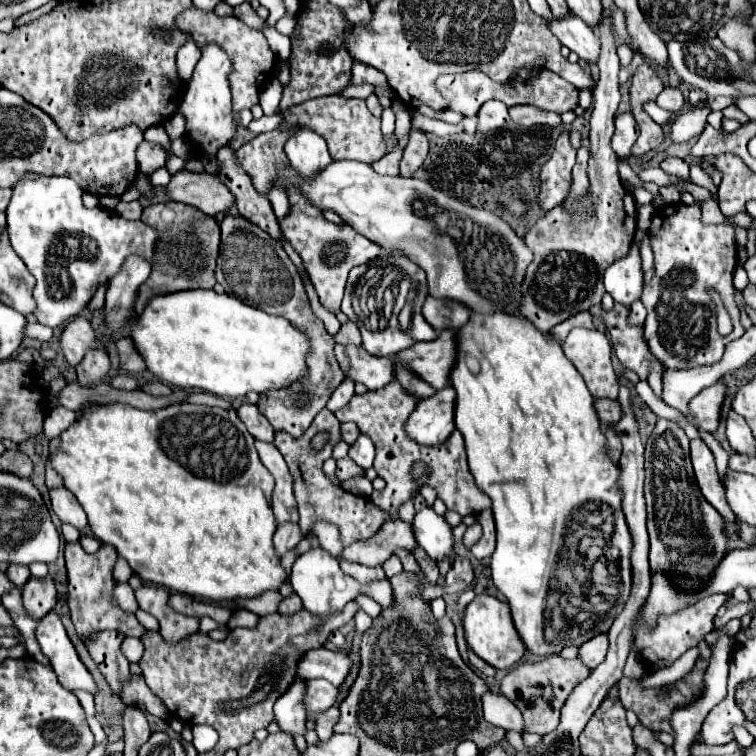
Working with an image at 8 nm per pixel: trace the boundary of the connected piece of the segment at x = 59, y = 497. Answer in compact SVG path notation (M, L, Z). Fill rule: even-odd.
M65 487L51 491L51 507L57 513L57 517L61 519L61 523L69 523L79 531L83 531L87 527L87 515L85 515L83 507L73 497L73 493L67 491Z

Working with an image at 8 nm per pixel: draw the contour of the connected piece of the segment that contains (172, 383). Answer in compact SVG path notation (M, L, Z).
M193 289L193 291L181 291L181 293L169 293L169 295L163 295L163 297L153 297L153 301L149 301L149 305L145 305L145 311L135 321L129 323L129 337L135 345L135 349L139 351L139 355L143 357L147 371L151 371L165 385L169 385L173 389L201 389L201 391L207 391L207 393L213 393L213 395L219 395L219 397L229 397L229 399L243 397L249 391L265 393L267 389L279 389L279 387L293 383L295 379L299 379L305 373L305 355L309 351L307 337L301 331L297 331L287 319L269 315L269 313L255 309L255 307L249 307L243 301L235 299L233 295L219 295L213 289Z

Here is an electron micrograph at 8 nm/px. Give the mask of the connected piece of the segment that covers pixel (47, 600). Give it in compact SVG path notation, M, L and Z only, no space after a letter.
M49 575L43 579L31 577L21 591L23 591L23 597L21 597L23 609L35 621L45 617L57 603L57 591L55 591L53 579Z

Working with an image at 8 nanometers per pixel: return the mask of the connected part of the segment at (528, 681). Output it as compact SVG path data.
M551 655L537 663L521 663L517 669L509 671L505 679L501 681L503 695L517 705L517 709L523 713L525 731L547 735L551 733L559 723L559 711L563 703L567 701L569 693L577 683L581 683L585 677L589 677L591 669L583 665L583 661L577 659L563 659L561 655Z

